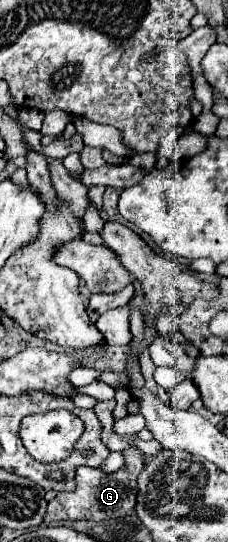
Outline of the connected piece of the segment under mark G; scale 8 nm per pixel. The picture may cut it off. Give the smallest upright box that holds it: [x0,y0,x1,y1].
[45,448,145,524]

